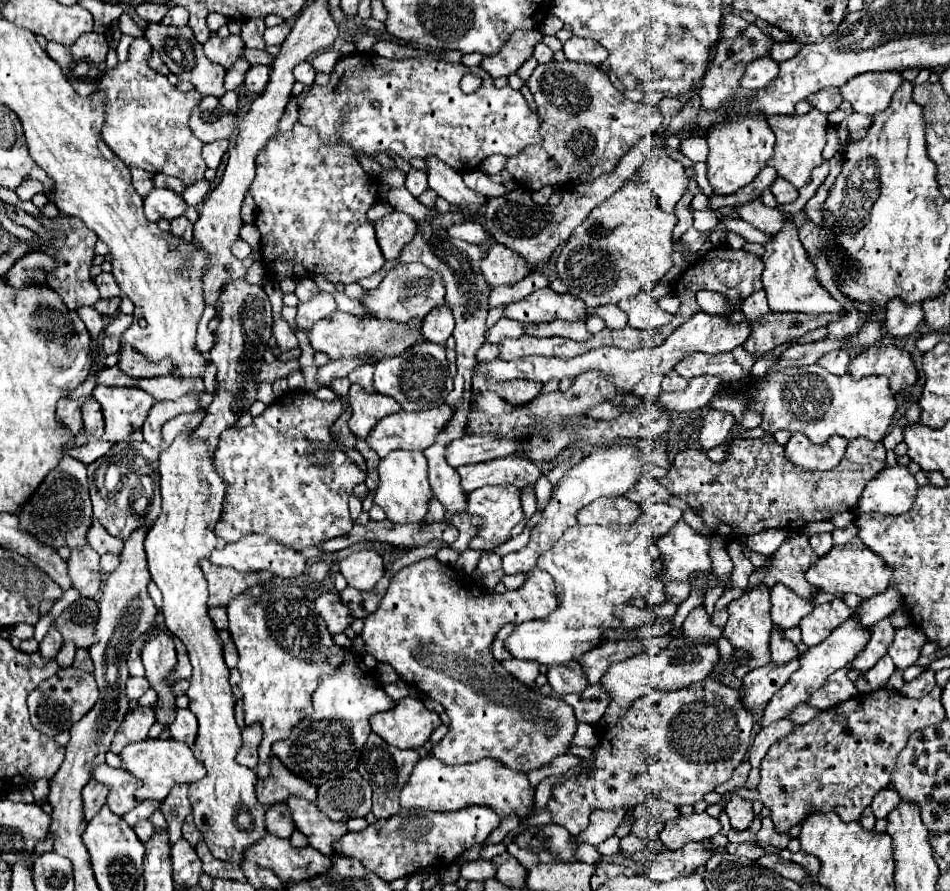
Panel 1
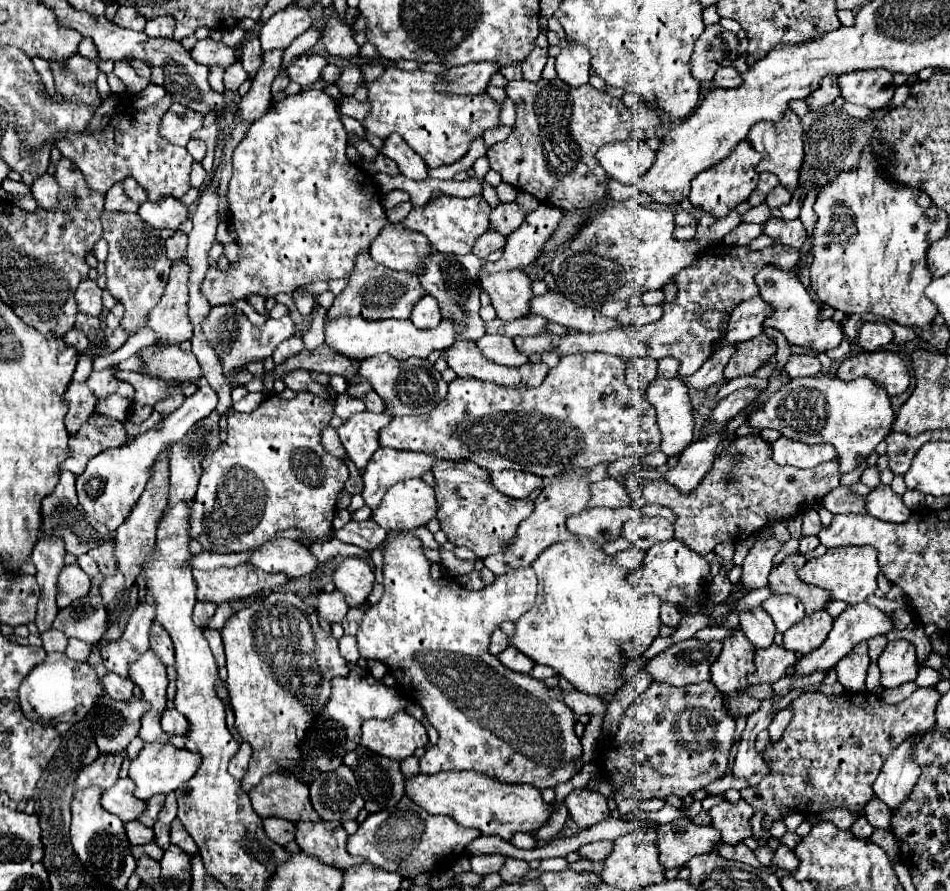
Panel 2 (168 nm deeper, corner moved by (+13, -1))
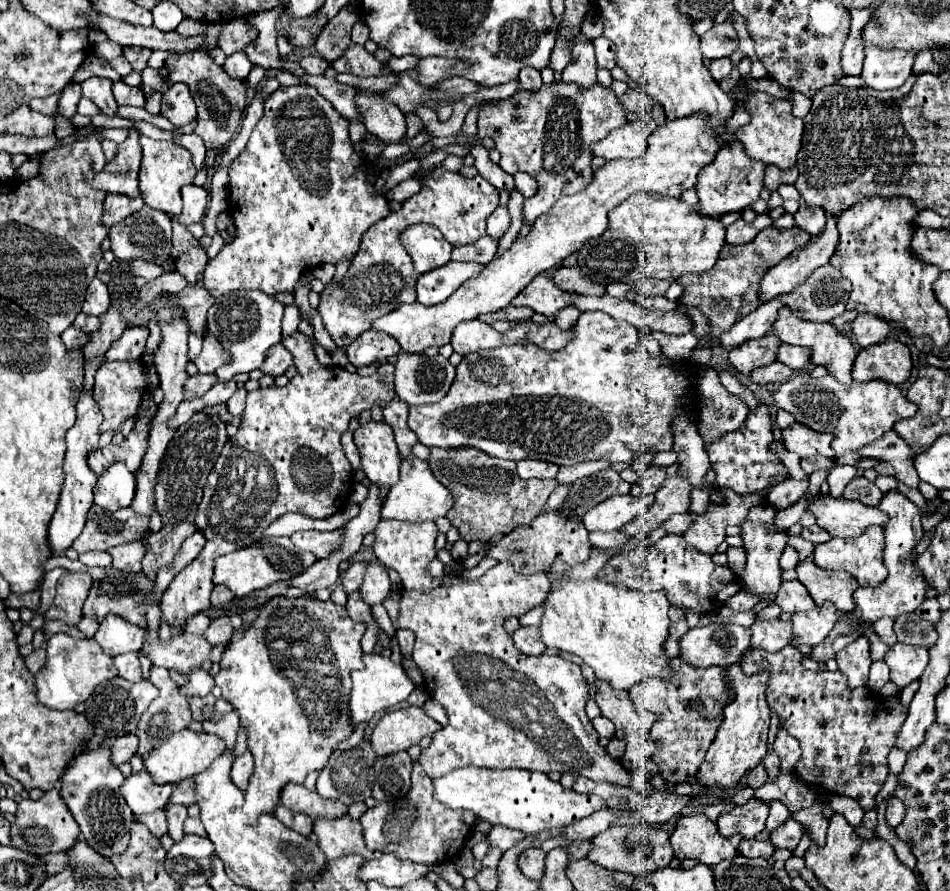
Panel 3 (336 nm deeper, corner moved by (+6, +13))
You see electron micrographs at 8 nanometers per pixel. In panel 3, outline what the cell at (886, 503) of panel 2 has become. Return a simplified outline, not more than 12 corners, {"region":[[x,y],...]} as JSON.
{"region":[[887,492],[879,510],[889,576],[853,598],[865,620],[919,608],[929,582],[911,550],[923,536],[917,506]]}

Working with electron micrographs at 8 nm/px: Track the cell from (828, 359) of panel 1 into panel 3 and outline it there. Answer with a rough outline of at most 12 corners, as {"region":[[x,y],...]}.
{"region":[[781,344],[777,360],[791,368],[803,368],[811,350]]}

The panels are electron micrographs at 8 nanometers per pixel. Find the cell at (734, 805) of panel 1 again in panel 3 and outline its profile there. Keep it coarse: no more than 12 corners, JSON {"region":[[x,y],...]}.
{"region":[[757,798],[717,820],[721,836],[757,838],[769,806]]}

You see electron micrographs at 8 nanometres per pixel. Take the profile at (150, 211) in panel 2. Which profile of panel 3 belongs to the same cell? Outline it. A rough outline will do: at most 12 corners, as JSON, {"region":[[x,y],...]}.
{"region":[[187,184],[181,224],[201,222],[207,210],[207,190]]}

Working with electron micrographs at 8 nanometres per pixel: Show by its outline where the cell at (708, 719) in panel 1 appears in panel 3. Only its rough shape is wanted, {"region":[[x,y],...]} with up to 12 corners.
{"region":[[673,658],[629,694],[659,716],[667,784],[697,774],[733,700],[725,668]]}

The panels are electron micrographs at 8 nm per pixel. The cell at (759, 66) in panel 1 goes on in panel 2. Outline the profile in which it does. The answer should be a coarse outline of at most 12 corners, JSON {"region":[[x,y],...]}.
{"region":[[734,66],[716,72],[716,88],[734,88],[742,82]]}

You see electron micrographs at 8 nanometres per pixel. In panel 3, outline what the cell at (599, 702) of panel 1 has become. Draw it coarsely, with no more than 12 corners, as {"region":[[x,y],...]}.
{"region":[[597,716],[595,720],[603,722],[595,726],[601,738],[613,738],[615,726],[605,716]]}

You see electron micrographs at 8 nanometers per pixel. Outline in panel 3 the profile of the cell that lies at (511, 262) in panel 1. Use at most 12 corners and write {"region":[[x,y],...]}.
{"region":[[545,274],[517,294],[513,306],[529,306],[555,318],[571,296]]}

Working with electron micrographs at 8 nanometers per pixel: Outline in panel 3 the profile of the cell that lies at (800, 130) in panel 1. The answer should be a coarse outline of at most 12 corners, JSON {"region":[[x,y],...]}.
{"region":[[753,92],[735,136],[747,156],[793,168],[803,120],[791,102]]}

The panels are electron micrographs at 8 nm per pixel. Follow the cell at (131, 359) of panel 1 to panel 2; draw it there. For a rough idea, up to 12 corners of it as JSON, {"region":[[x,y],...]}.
{"region":[[178,346],[142,348],[142,374],[162,380],[198,380],[192,352]]}

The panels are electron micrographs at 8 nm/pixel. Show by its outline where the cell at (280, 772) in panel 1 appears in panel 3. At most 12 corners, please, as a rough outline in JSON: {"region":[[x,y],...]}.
{"region":[[287,784],[281,804],[311,818],[341,818],[341,800]]}

